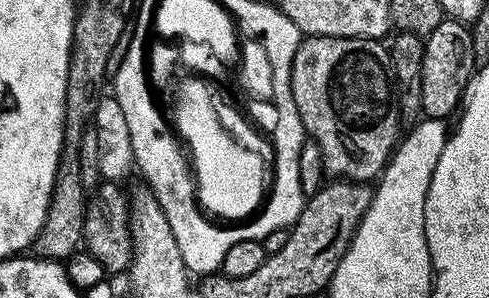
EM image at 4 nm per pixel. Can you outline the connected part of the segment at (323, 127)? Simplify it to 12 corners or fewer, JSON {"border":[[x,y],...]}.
{"border":[[305,36],[292,98],[329,178],[372,183],[402,137],[388,45]]}

